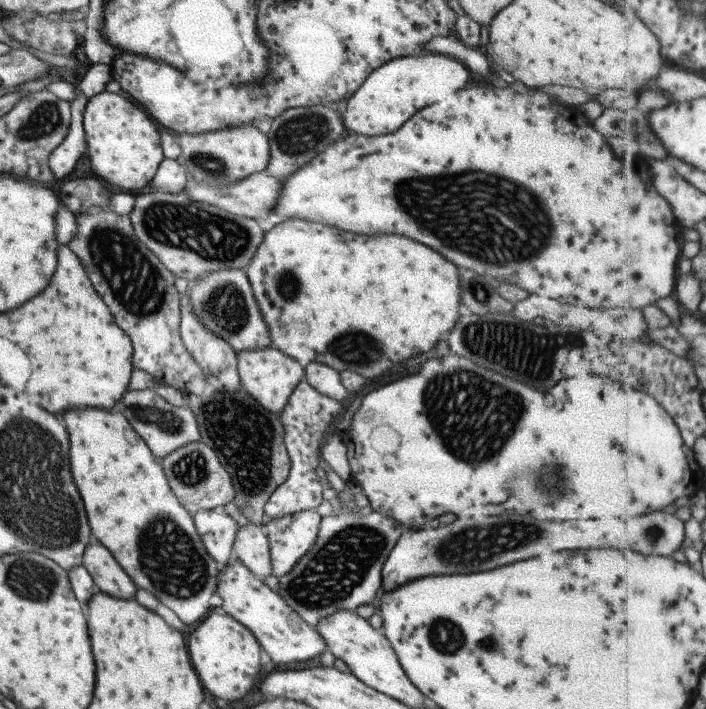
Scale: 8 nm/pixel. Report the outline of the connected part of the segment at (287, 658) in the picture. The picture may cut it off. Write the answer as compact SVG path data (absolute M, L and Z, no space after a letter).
M237 558L226 565L219 566L216 574L214 593L220 598L220 607L229 616L239 621L255 637L275 666L295 666L297 662L305 662L310 658L317 658L319 654L326 650L323 639L317 631L310 627L296 612L287 606L287 603L276 592L273 592L263 583L257 575L254 575Z

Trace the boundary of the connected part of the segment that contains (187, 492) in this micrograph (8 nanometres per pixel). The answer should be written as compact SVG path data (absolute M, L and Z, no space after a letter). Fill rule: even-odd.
M190 442L172 450L161 460L161 464L175 498L189 514L195 514L197 510L206 511L225 506L234 498L234 486L230 476L219 464L211 448L207 448L203 442Z

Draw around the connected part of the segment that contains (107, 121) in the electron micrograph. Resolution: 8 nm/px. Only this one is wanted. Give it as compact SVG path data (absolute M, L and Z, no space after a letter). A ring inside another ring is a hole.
M101 91L88 99L82 114L82 130L85 133L86 154L95 177L105 180L107 186L123 188L129 192L141 192L148 189L151 179L155 176L159 163L164 159L159 133L152 119L145 110L135 106L124 94Z

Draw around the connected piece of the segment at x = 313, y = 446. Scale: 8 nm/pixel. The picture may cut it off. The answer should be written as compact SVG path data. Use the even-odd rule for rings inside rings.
M302 378L295 385L287 402L278 412L282 424L283 442L290 460L287 478L271 493L263 507L265 522L277 517L289 516L297 511L315 509L322 501L320 471L317 459L321 458L320 448L323 446L325 432L329 424L345 408L345 401L339 402L334 398L319 394L307 381Z

